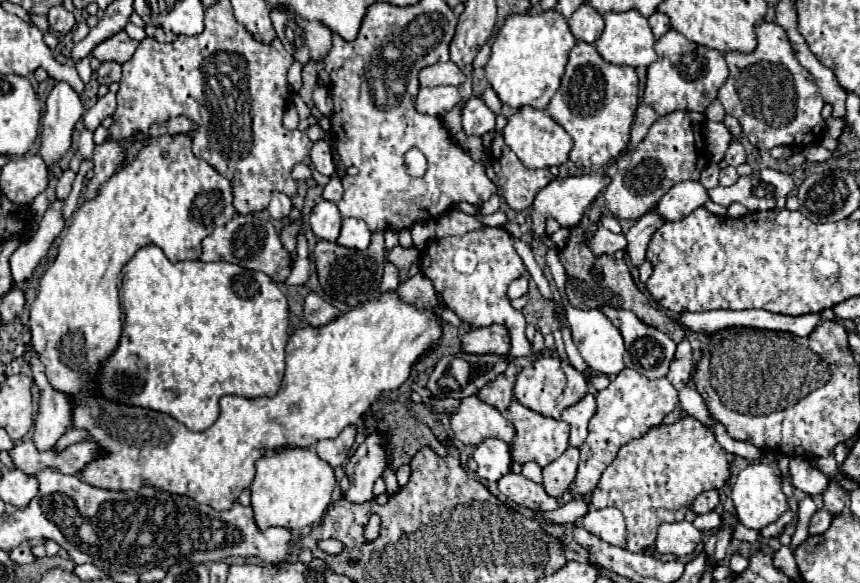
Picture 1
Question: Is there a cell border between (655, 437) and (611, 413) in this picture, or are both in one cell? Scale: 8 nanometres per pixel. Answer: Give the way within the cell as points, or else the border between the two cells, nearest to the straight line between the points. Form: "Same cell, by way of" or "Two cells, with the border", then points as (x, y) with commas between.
Two cells, with the border (614, 460), (618, 455), (618, 450), (624, 444), (628, 444), (628, 442), (636, 440), (636, 438), (641, 438), (650, 428), (655, 428), (662, 424)

